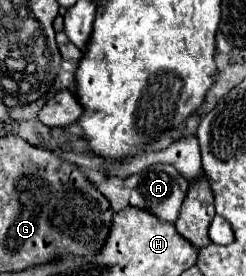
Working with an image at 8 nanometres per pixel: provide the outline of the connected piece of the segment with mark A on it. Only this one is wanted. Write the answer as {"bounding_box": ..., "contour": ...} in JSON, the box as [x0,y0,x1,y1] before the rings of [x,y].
{"bounding_box":[125,164,189,222],"contour":[[[153,164],[137,174],[131,174],[125,178],[125,186],[131,192],[129,204],[137,206],[137,208],[145,208],[151,210],[153,214],[159,216],[161,222],[175,222],[183,204],[183,198],[187,194],[189,182],[171,166],[171,164]]]}

